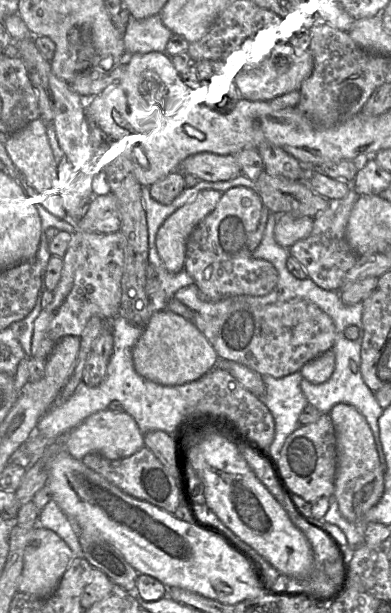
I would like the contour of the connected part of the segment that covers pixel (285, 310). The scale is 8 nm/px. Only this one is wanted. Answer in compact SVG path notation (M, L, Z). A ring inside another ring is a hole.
M174 297L167 303L167 308L192 322L207 338L220 359L243 364L261 376L281 378L300 371L306 363L332 349L336 337L336 329L330 316L315 304L303 299L265 306L238 299L227 313L216 317L203 317Z

